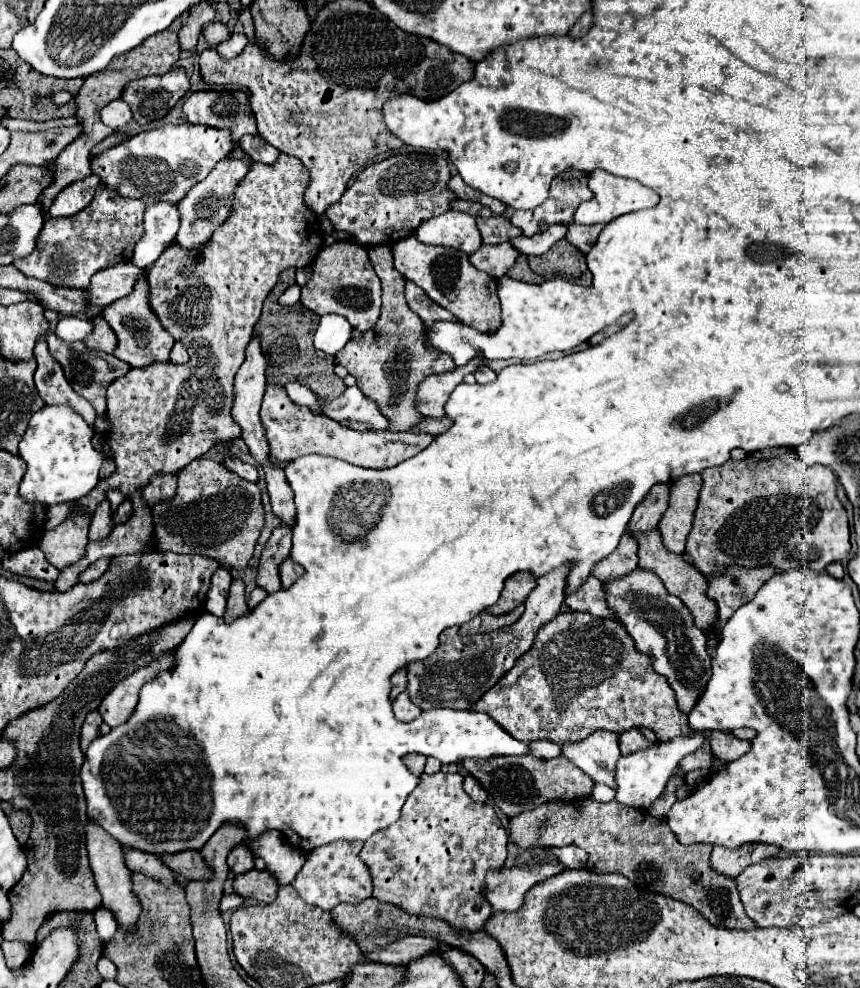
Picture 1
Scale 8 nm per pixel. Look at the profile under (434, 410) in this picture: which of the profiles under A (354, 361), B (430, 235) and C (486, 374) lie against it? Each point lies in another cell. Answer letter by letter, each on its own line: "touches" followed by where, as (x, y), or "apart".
A: touches (421, 382)
B: apart
C: touches (487, 365)

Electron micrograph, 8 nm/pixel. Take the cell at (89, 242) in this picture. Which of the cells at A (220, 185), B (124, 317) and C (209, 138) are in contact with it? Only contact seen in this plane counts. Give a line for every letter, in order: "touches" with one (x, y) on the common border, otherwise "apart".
A: apart
B: apart
C: touches (122, 195)

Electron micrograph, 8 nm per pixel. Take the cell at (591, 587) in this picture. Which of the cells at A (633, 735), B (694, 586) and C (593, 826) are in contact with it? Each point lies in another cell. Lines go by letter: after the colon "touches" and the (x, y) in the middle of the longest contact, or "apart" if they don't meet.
A: apart
B: apart
C: apart

